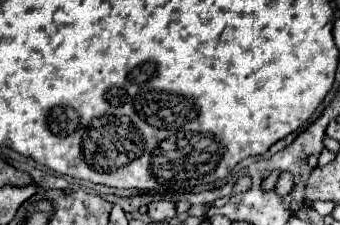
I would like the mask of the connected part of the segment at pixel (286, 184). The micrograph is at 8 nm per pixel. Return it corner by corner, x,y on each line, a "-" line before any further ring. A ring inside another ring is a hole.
285,170
285,172
281,172
281,176
279,176
279,180
277,180
275,192
281,194
281,196
287,196
287,194
291,192
291,188
293,188
293,174

